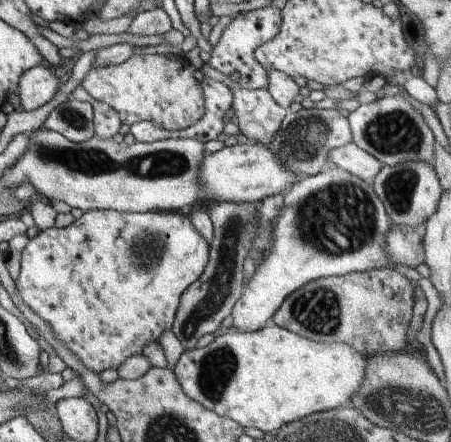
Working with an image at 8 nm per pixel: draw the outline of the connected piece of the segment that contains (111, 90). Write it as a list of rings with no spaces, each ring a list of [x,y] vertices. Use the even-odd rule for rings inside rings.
[[[133,54],[120,64],[91,68],[81,85],[95,100],[113,107],[123,125],[146,121],[178,132],[195,125],[206,110],[203,88],[195,78],[195,70],[184,56],[170,59],[157,54]]]

